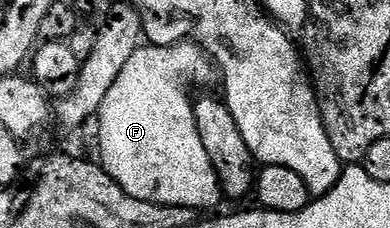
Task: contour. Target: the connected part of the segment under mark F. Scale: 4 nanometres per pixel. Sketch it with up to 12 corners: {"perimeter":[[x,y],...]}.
{"perimeter":[[194,42],[141,46],[97,117],[104,170],[133,198],[218,206],[197,134]]}

